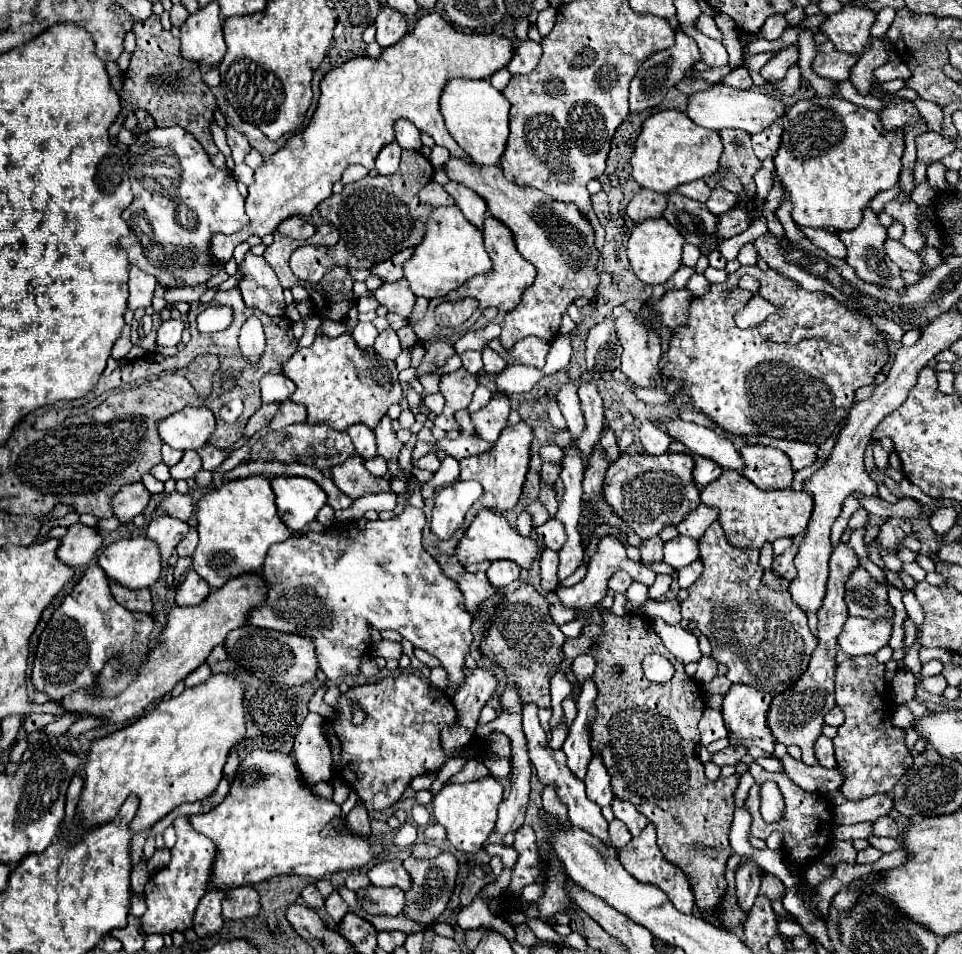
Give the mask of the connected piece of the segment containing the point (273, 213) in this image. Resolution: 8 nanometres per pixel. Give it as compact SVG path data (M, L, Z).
M428 13L416 23L412 33L408 33L400 43L384 49L380 57L362 55L362 57L354 57L342 63L336 69L330 69L320 83L322 95L320 95L318 109L310 125L302 133L290 137L282 149L278 149L260 169L256 169L254 183L248 187L248 197L246 197L248 199L246 211L248 211L250 223L234 235L216 233L210 239L208 253L214 257L214 263L224 265L226 261L230 261L234 247L246 241L250 235L264 237L268 233L274 233L278 225L292 215L300 215L300 217L310 215L318 207L320 201L328 199L328 195L332 193L332 185L340 181L342 173L350 165L358 163L358 165L364 165L366 169L374 169L374 159L378 151L390 141L394 141L394 123L398 119L412 121L418 127L418 131L428 133L438 145L444 145L452 157L470 161L470 157L464 155L464 151L458 147L458 143L454 143L454 139L444 127L444 119L440 115L440 103L438 103L442 89L454 77L490 79L492 73L506 67L510 59L512 59L512 43L508 39L498 37L498 35L464 35L452 29L440 15Z

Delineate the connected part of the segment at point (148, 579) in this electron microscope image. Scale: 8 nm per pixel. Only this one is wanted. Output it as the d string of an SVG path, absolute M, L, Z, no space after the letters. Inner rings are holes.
M138 535L106 545L98 557L108 579L130 587L150 587L160 579L162 555L156 541Z

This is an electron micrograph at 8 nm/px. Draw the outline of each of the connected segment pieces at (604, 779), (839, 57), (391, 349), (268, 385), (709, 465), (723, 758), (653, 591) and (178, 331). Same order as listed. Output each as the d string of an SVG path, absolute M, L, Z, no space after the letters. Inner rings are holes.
M598 753L592 755L584 783L586 783L586 793L588 793L590 801L594 801L600 807L610 805L610 801L614 799L614 793L612 793L612 785L610 785L610 773L602 761L602 755L598 755Z
M826 41L826 43L818 45L818 55L812 63L812 69L814 69L816 75L838 83L838 81L848 79L856 61L858 61L858 57L840 53L840 51L834 49L834 45L830 41Z
M388 327L386 331L382 331L378 337L376 337L376 343L374 343L374 349L380 357L384 359L396 359L400 355L400 341L398 341L398 335L392 327Z
M266 373L260 379L260 389L264 403L282 403L296 389L296 385L284 373Z
M696 455L696 467L694 467L694 483L698 483L698 489L702 489L704 485L712 483L714 479L718 479L722 475L722 467L718 467L716 461L708 459L708 457L700 457Z
M728 745L726 749L722 749L722 751L718 751L716 755L712 755L712 761L718 763L720 767L722 767L722 765L736 765L746 753L748 753L748 747Z
M656 575L654 585L648 589L650 599L660 599L670 589L670 583L672 583L670 575Z
M168 319L158 329L158 345L178 345L184 331L184 323L180 319Z

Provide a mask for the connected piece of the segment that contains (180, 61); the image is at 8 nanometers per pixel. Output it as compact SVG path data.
M150 15L146 21L136 19L134 33L136 33L136 49L132 53L130 67L122 73L122 87L120 87L122 111L110 125L110 137L116 139L120 129L124 127L126 117L136 113L136 109L142 109L156 119L156 127L172 127L172 125L184 127L204 147L212 165L228 171L226 157L214 145L210 131L210 125L214 123L216 97L210 91L210 87L202 81L198 63L184 59L180 55L180 39L176 39L170 31L166 31L160 25L158 15Z

